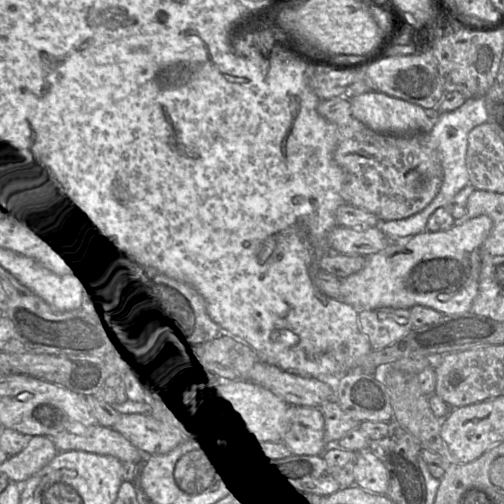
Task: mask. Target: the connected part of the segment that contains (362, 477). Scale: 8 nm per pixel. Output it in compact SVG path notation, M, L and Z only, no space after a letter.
M369 448L356 453L354 477L355 485L362 489L382 495L388 492L389 479L387 471Z

